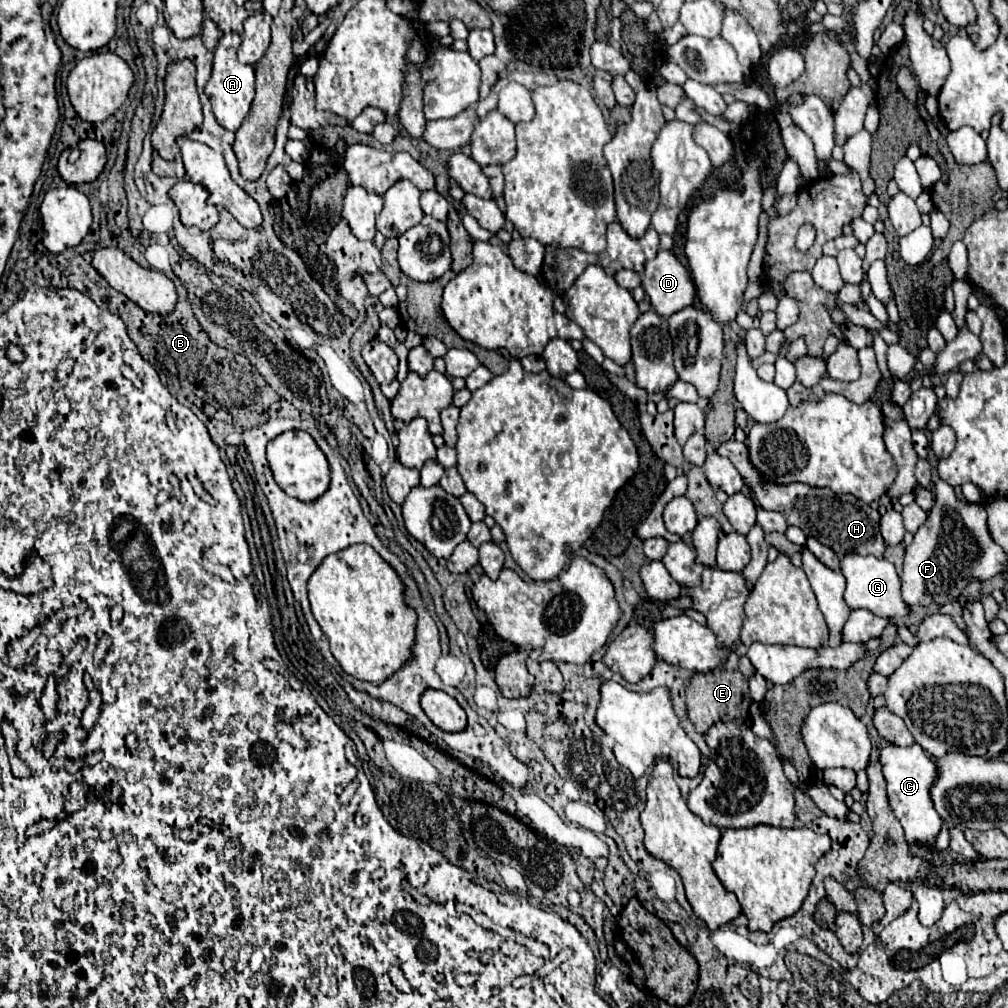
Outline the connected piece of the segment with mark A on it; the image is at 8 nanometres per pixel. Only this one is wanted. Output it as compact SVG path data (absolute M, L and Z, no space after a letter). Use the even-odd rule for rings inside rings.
M230 32L224 34L214 50L214 66L212 76L206 82L206 94L212 102L212 112L218 120L218 124L230 132L236 132L244 120L244 116L250 110L252 98L254 98L254 68L248 64L240 64L236 58L236 50L240 46L240 36Z

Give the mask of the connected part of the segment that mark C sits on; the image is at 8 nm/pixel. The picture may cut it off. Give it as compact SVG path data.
M886 746L880 754L882 762L882 772L886 778L886 790L888 790L888 800L890 806L900 820L904 828L904 836L908 844L914 844L916 840L924 840L928 844L934 842L936 834L942 830L942 818L936 814L932 800L930 800L930 786L936 780L936 764L934 760L918 746Z

